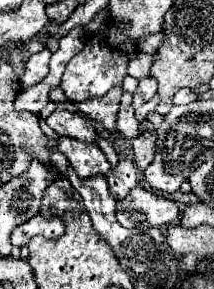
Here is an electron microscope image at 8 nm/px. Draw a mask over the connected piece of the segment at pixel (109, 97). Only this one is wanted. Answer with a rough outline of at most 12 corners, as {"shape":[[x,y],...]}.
{"shape":[[122,89],[78,103],[90,119],[116,131]]}

